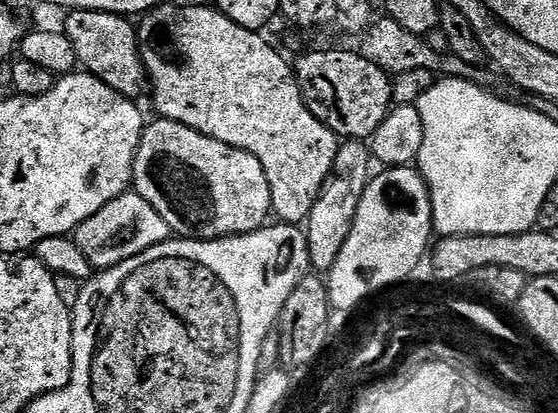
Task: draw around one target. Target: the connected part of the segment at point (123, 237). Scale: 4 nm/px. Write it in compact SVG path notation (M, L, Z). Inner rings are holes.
M128 192L117 196L117 200L109 200L101 212L89 216L89 220L77 227L73 232L74 242L88 258L89 264L96 270L107 270L110 266L121 264L149 247L168 241L172 237L172 230L165 220L145 199L137 193Z

